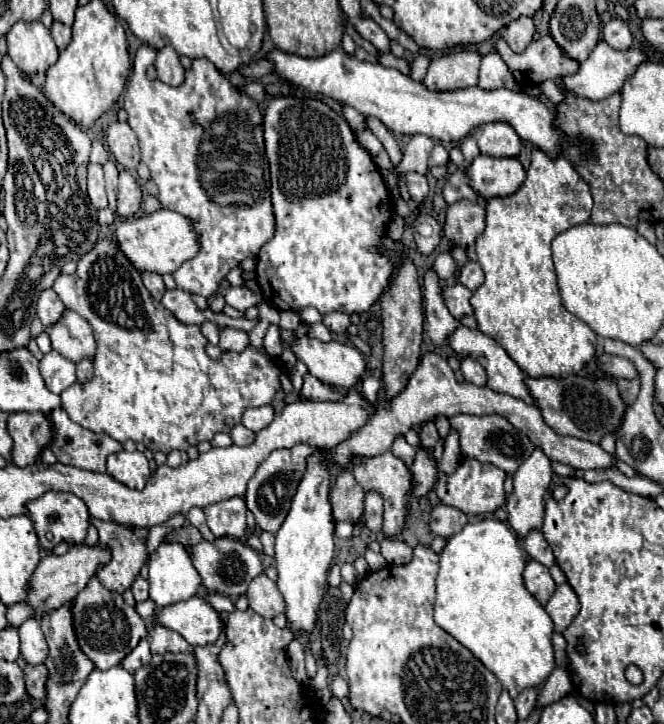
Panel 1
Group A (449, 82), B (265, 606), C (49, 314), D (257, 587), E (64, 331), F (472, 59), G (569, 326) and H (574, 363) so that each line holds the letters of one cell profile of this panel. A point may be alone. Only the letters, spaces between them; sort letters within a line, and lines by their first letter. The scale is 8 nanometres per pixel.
A F
B D
C
E
G H

